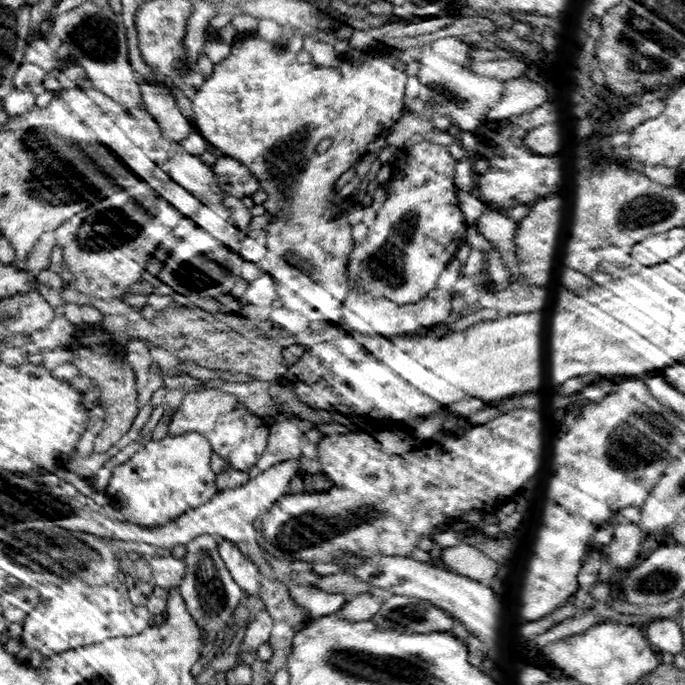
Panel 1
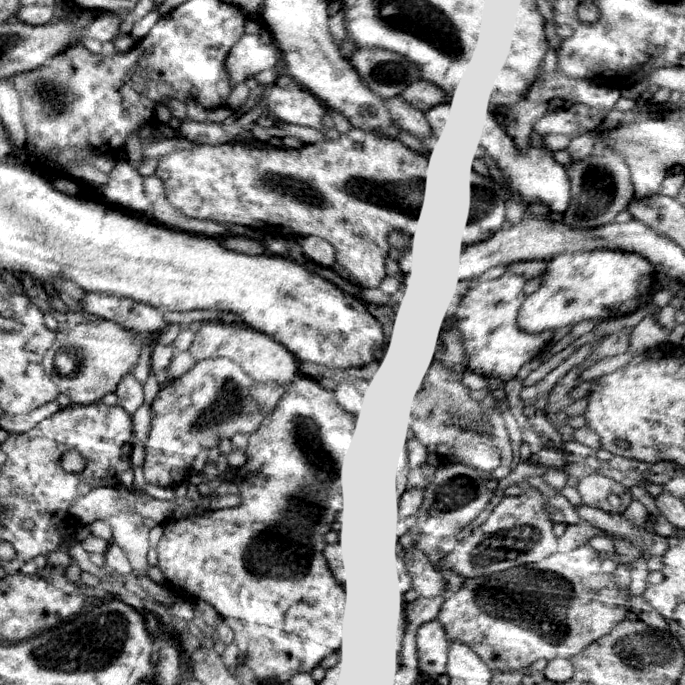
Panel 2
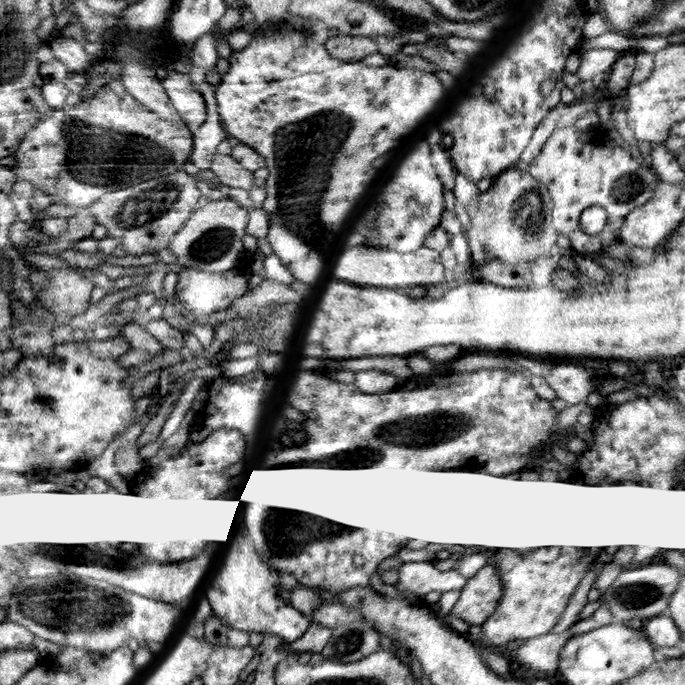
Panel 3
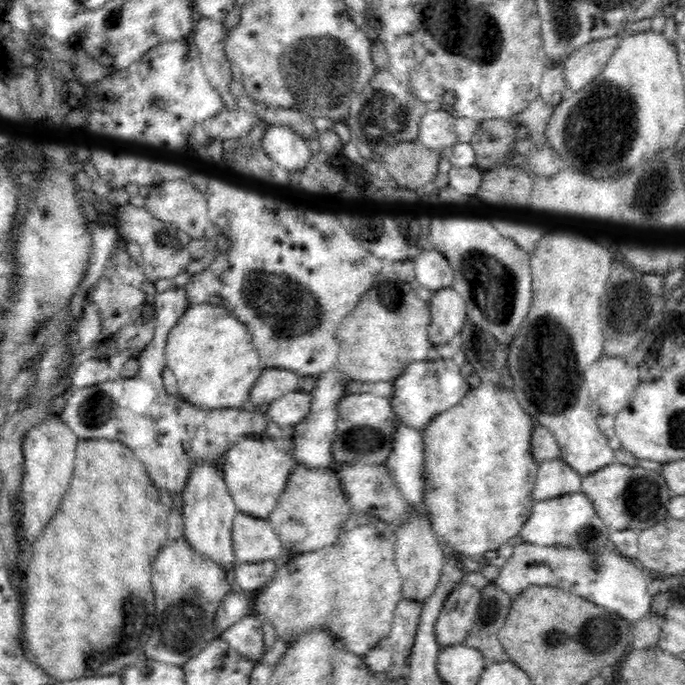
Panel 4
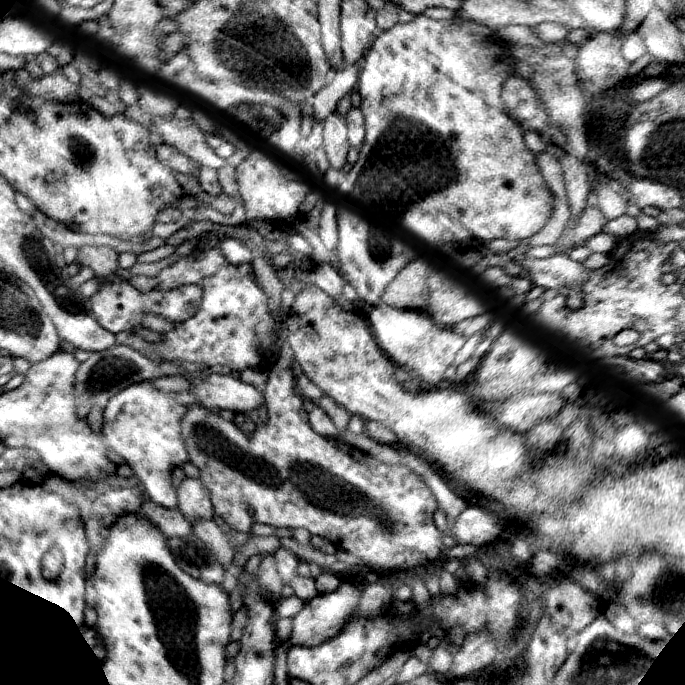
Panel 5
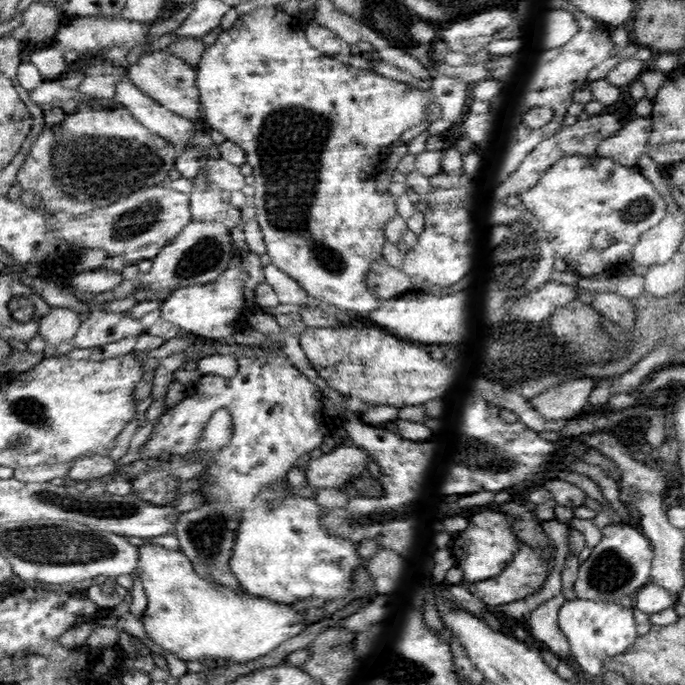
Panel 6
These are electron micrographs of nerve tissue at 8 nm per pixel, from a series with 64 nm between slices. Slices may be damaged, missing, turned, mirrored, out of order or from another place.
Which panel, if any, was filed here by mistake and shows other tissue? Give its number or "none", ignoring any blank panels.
4

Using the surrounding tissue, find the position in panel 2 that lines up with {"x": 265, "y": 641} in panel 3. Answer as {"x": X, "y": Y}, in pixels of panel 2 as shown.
{"x": 520, "y": 127}

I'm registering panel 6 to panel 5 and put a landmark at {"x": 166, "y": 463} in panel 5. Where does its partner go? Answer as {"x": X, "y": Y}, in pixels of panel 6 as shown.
{"x": 336, "y": 572}

